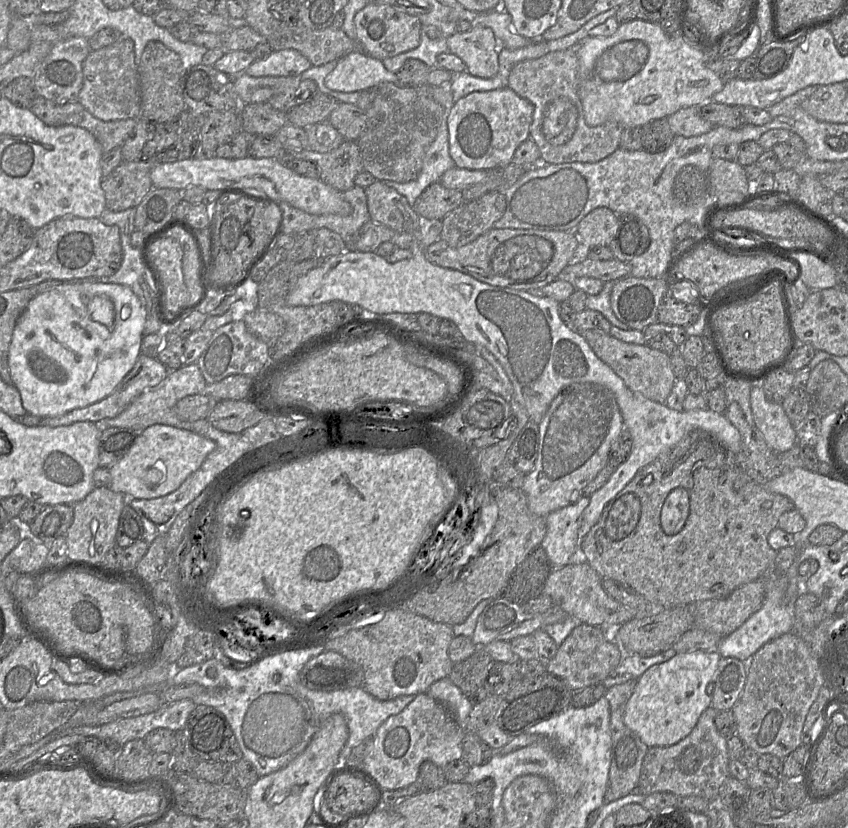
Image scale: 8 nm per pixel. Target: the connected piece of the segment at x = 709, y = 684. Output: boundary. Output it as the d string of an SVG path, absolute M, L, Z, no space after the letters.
M694 651L677 653L668 661L651 666L636 681L624 710L624 724L648 747L668 747L684 739L692 732L703 711L711 706L715 673L720 659L717 651Z

